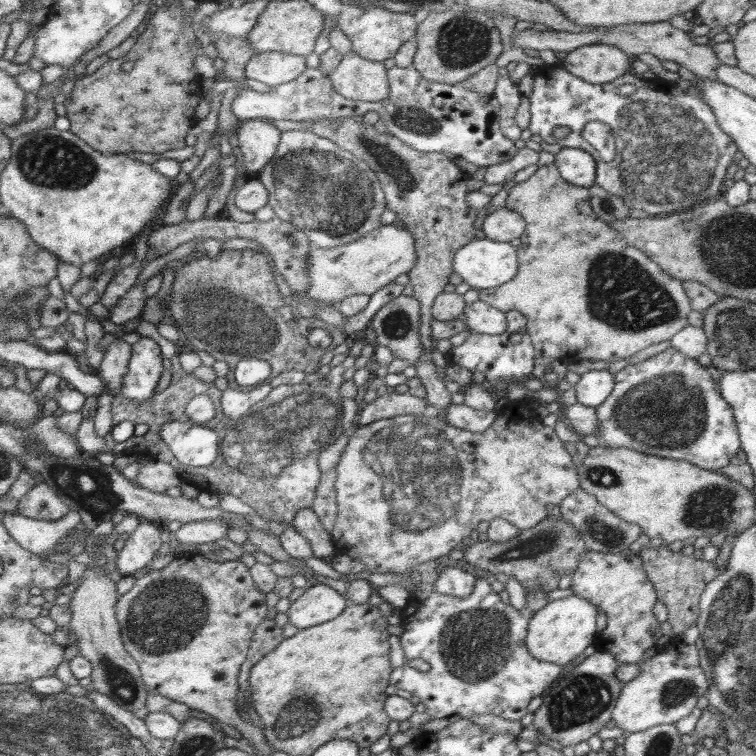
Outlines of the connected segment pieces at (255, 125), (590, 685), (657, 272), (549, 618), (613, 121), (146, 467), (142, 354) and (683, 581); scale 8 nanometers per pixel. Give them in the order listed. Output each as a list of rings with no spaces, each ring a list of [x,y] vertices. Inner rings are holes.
[[[246,119],[234,134],[240,141],[238,152],[246,163],[247,176],[256,176],[275,156],[280,143],[281,130],[266,119]]]
[[[596,651],[582,664],[571,668],[574,670],[548,690],[548,694],[544,696],[544,704],[533,712],[534,722],[531,727],[542,736],[560,743],[562,747],[574,747],[589,740],[612,719],[611,712],[625,685],[615,676],[617,666],[618,662],[608,652]]]
[[[554,164],[540,166],[538,171],[526,180],[526,182],[517,183],[514,188],[509,190],[506,199],[506,207],[516,211],[524,217],[526,226],[520,240],[522,244],[517,247],[517,256],[519,259],[518,272],[512,280],[497,286],[496,288],[478,289],[479,299],[487,302],[490,306],[494,306],[502,312],[509,310],[518,310],[524,314],[528,322],[526,322],[526,330],[530,335],[531,343],[534,345],[536,356],[534,356],[534,378],[541,379],[544,374],[544,368],[552,364],[554,359],[565,360],[567,364],[577,363],[580,360],[604,360],[604,362],[616,362],[631,357],[636,352],[652,346],[652,344],[660,344],[670,340],[678,330],[688,326],[688,314],[693,308],[690,304],[688,295],[684,292],[681,281],[663,271],[660,266],[656,265],[646,254],[643,254],[636,247],[629,246],[624,240],[624,236],[609,226],[608,223],[600,220],[593,212],[591,207],[589,190],[578,187],[566,182],[561,178],[557,166]]]
[[[577,595],[560,598],[537,610],[530,617],[525,645],[533,658],[562,668],[569,667],[577,656],[593,643],[596,631],[596,606]]]
[[[540,65],[536,67],[536,70],[533,73],[533,79],[533,92],[529,97],[530,112],[532,114],[529,130],[532,135],[543,143],[558,144],[558,146],[561,146],[562,148],[578,148],[588,152],[588,154],[593,157],[593,160],[596,164],[595,184],[600,186],[603,190],[606,190],[606,192],[609,194],[618,196],[622,198],[622,200],[626,200],[626,204],[629,206],[629,208],[638,208],[638,210],[644,210],[644,212],[648,212],[648,214],[656,216],[656,214],[662,214],[662,212],[666,214],[666,212],[687,211],[691,209],[690,206],[693,208],[705,202],[711,203],[717,200],[724,201],[726,186],[723,184],[723,181],[725,180],[728,168],[730,168],[730,165],[734,163],[734,158],[736,158],[736,154],[738,154],[739,149],[734,143],[734,140],[719,126],[718,120],[716,119],[712,108],[699,95],[691,95],[686,90],[674,86],[674,82],[672,81],[668,82],[667,84],[664,81],[659,80],[650,81],[642,78],[640,75],[637,75],[634,72],[624,74],[624,76],[620,76],[620,78],[612,80],[612,82],[604,82],[604,84],[592,84],[591,82],[586,82],[586,80],[582,78],[578,78],[578,76],[574,74],[570,74],[570,72],[564,69],[562,65]],[[592,120],[602,122],[611,129],[611,134],[614,136],[615,148],[617,151],[615,160],[613,162],[604,163],[601,160],[598,152],[584,138],[582,138],[582,129],[584,129],[584,126],[586,126],[588,122],[592,122]],[[558,127],[568,127],[572,129],[572,132],[566,138],[555,138],[552,133]]]
[[[144,460],[140,465],[135,483],[140,487],[154,492],[165,493],[170,486],[180,485],[182,482],[177,470],[168,462],[160,460]]]
[[[140,336],[140,340],[132,344],[127,373],[119,393],[136,403],[154,397],[160,374],[164,369],[163,360],[156,341],[147,336]]]
[[[667,544],[658,547],[651,546],[648,550],[640,550],[636,555],[642,557],[644,571],[656,590],[657,600],[666,605],[671,632],[668,634],[683,637],[684,631],[699,618],[699,603],[702,591],[708,582],[726,571],[726,566],[716,566],[715,561],[695,558],[694,555],[686,556],[680,552],[668,549]]]

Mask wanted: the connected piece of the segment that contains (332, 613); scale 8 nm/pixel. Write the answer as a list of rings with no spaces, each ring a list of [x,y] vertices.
[[[317,583],[306,588],[298,600],[291,602],[286,614],[289,624],[298,629],[306,629],[333,620],[347,606],[348,602],[338,591],[326,584]]]

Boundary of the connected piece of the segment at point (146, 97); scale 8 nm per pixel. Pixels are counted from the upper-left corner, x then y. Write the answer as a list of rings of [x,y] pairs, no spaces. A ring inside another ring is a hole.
[[[182,6],[159,7],[146,23],[146,30],[138,35],[136,43],[123,57],[110,59],[92,74],[78,78],[70,96],[65,98],[66,118],[70,121],[69,132],[84,140],[91,148],[100,153],[119,155],[120,153],[164,153],[168,150],[185,147],[185,137],[193,127],[198,127],[195,112],[204,94],[202,79],[196,72],[196,48],[188,44],[184,34],[185,15]],[[132,62],[134,67],[125,72],[120,66]]]

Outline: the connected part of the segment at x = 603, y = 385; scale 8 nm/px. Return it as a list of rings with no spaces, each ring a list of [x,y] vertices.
[[[592,370],[581,374],[576,384],[576,397],[580,404],[596,408],[613,392],[614,375],[608,370]]]

